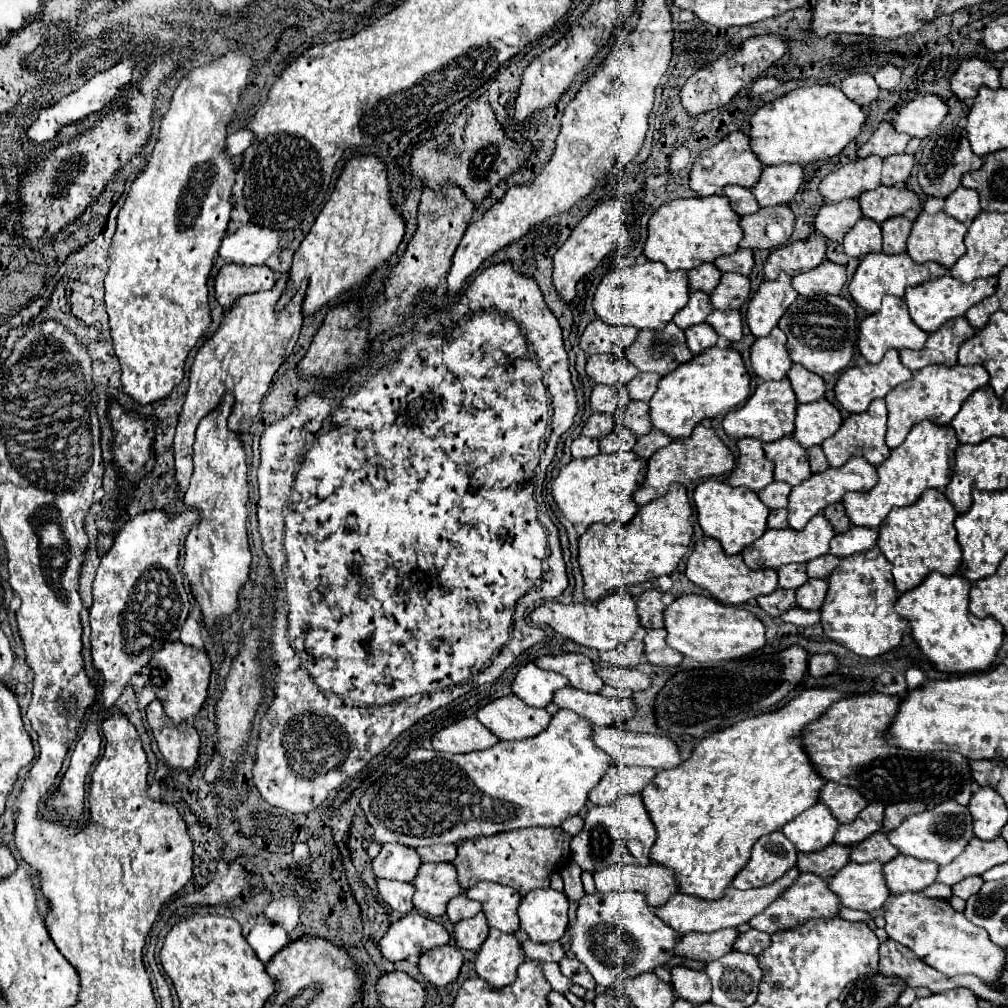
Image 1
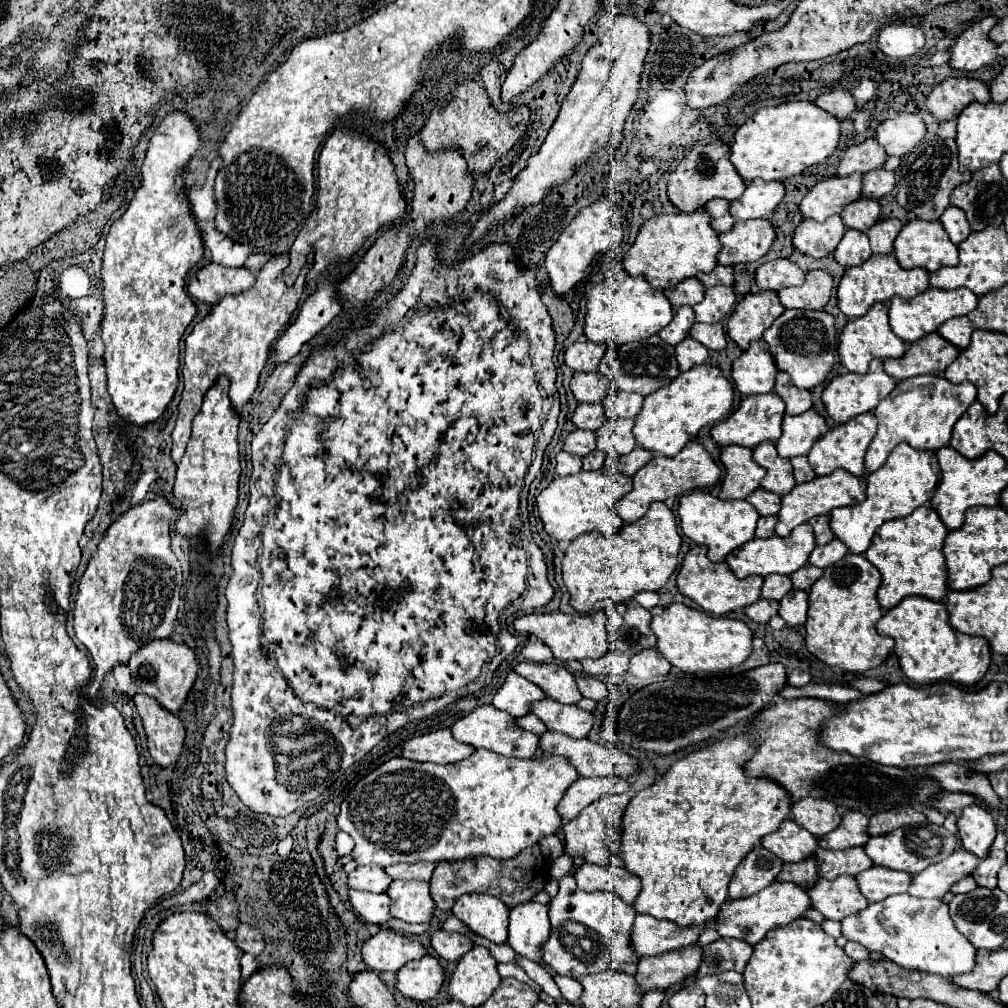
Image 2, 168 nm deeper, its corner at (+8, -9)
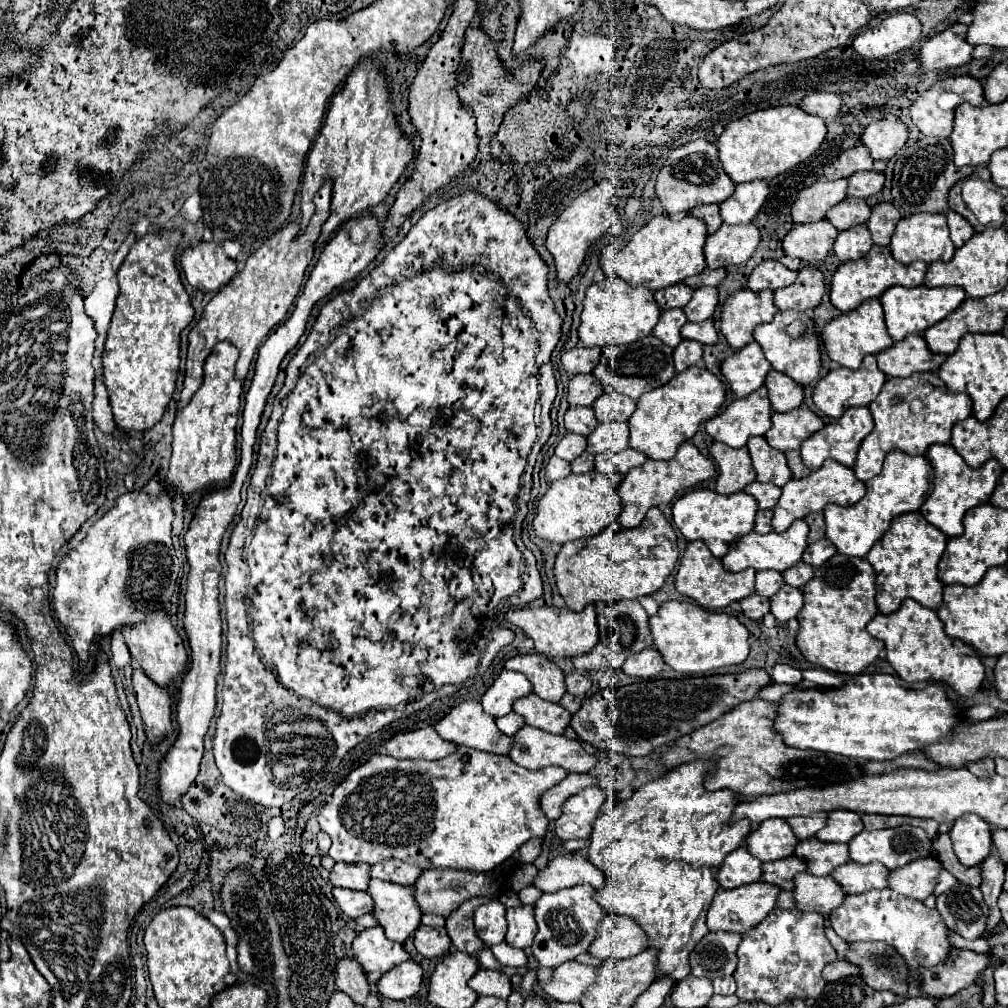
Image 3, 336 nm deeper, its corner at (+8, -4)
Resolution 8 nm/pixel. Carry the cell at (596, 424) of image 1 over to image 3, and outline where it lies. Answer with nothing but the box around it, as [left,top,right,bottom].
[554,432,586,462]

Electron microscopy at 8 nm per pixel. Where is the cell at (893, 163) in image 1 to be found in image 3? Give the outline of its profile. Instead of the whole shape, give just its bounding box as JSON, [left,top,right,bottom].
[848,170,884,198]

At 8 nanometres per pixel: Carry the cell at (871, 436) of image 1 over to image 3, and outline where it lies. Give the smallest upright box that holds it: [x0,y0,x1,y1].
[800,408,874,470]

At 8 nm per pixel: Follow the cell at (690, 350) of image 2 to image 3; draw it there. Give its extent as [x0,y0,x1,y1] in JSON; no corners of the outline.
[674,340,702,372]

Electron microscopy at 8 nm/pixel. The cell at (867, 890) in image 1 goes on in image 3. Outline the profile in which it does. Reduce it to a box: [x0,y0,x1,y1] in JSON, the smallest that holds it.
[792,872,846,916]

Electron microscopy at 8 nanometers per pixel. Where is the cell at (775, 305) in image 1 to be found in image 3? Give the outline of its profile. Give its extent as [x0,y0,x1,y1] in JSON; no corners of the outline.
[720,290,778,350]

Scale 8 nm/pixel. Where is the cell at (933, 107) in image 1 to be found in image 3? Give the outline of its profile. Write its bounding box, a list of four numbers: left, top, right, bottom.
[860,120,908,160]

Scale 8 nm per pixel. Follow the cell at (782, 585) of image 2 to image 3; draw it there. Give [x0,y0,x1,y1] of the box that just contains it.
[756,572,784,598]

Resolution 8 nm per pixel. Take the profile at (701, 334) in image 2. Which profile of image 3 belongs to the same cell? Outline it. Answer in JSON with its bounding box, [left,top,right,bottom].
[680,320,718,344]

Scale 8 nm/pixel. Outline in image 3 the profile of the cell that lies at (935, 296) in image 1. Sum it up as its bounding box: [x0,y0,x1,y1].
[880,286,966,340]

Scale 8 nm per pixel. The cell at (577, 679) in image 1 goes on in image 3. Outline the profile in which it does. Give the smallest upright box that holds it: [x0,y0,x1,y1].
[504,654,564,702]

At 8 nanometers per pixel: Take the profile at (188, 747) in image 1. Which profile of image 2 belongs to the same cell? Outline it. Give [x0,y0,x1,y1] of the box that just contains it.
[134,695,184,767]

